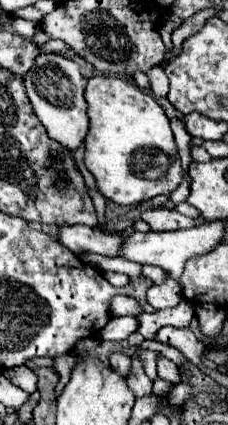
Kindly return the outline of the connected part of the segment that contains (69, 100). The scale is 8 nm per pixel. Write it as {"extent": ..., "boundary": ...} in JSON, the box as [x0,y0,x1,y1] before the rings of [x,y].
{"extent":[24,54,88,152],"boundary":[[[40,54],[36,64],[24,76],[24,86],[28,100],[34,108],[34,114],[46,128],[48,136],[54,142],[60,142],[68,152],[74,152],[88,132],[88,116],[86,116],[86,100],[84,100],[84,78],[74,60],[60,54]]]}

